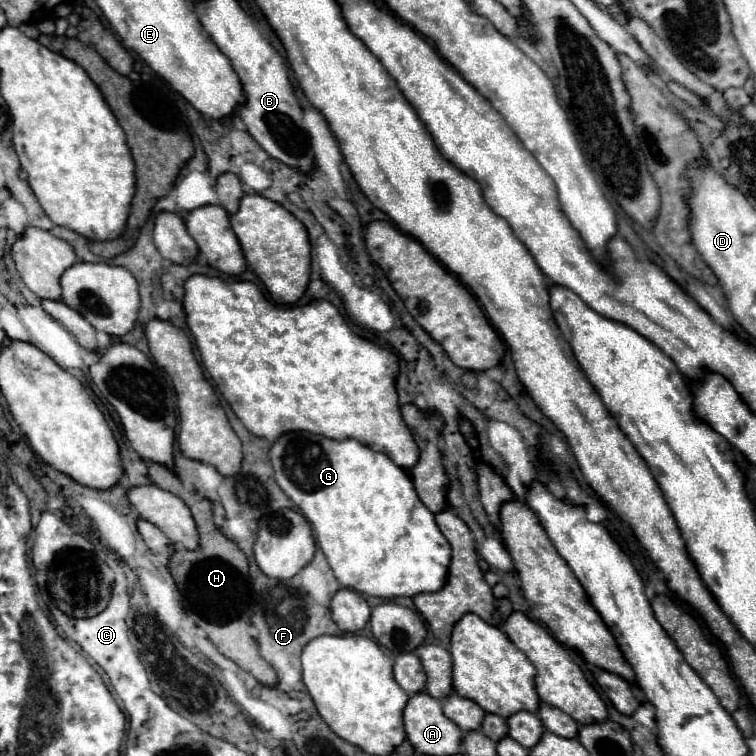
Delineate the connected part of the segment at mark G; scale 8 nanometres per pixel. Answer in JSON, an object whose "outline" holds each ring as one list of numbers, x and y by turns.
{"outline":[[285,433,269,451,271,465,279,487,301,509,315,531,315,539,323,549,337,581,351,591,381,599,415,597,419,593,435,593,447,581,451,545,435,523,435,515,423,507,411,487,407,471,397,467,387,455,377,453,355,439,333,441,313,433]]}

